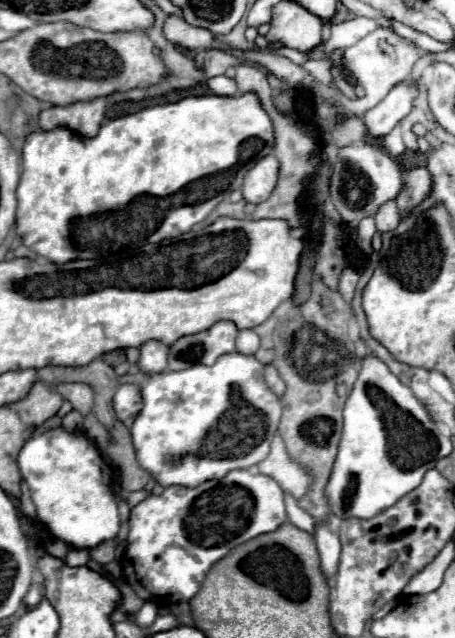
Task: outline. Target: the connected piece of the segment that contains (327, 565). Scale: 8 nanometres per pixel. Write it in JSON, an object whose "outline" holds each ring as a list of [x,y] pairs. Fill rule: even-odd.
{"outline":[[[320,524],[316,530],[316,546],[320,552],[320,570],[324,578],[334,578],[338,572],[338,562],[340,562],[340,540],[336,534],[328,530],[326,524]]]}

